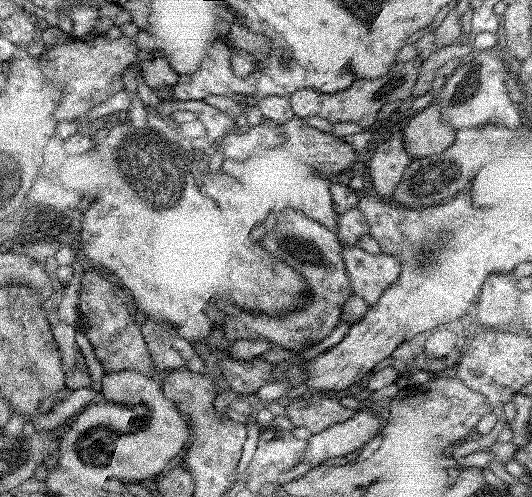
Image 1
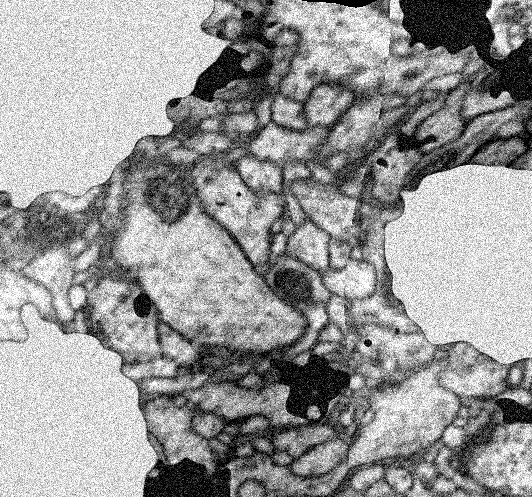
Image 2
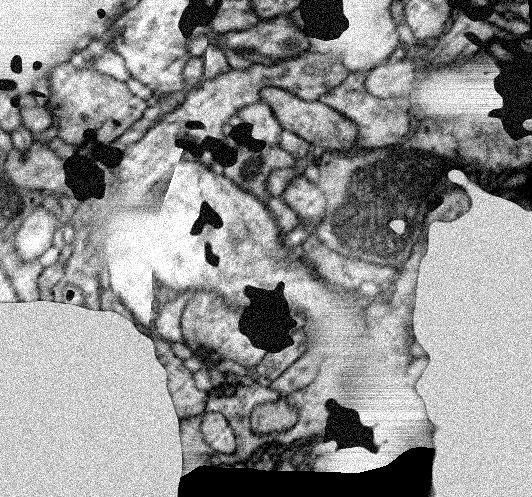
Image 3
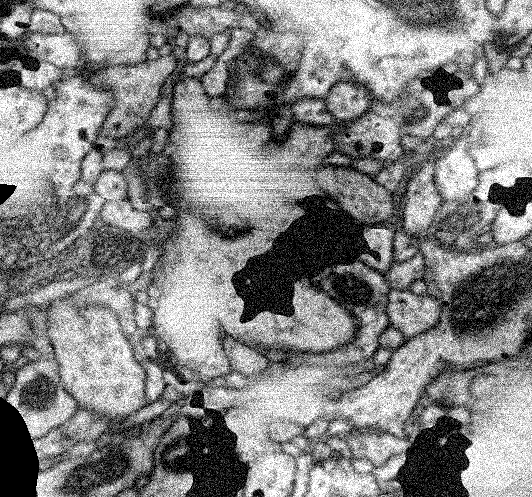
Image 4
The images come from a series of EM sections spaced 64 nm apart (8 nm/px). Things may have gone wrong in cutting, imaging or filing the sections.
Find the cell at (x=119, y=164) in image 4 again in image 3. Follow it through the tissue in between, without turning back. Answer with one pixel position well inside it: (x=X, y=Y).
(x=37, y=120)

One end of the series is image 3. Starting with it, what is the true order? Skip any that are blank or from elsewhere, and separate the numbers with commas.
3, 2, 4, 1

